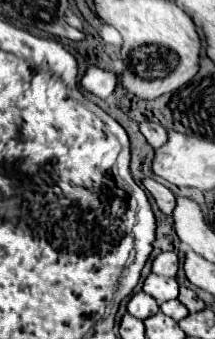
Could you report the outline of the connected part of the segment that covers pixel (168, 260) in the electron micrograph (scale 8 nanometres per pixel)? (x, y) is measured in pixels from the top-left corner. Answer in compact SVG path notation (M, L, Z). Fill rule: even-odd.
M161 253L153 261L153 273L163 277L175 277L179 269L179 257L177 253Z

